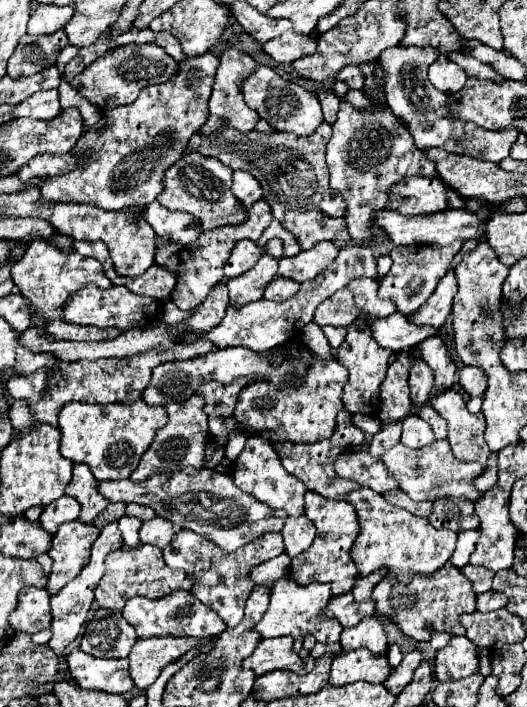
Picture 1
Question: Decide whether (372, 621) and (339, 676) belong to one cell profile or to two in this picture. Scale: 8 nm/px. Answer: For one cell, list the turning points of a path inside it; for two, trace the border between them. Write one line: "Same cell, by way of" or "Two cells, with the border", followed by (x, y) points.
Two cells, with the border (344, 651), (351, 652), (360, 648), (367, 648), (375, 655), (387, 653)

